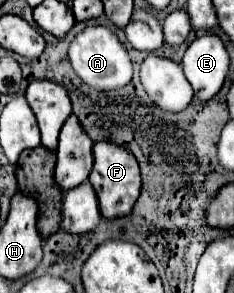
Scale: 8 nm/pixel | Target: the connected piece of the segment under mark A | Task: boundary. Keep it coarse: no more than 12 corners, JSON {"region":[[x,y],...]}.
{"region":[[104,26],[84,28],[68,58],[100,92],[132,80],[132,60]]}

